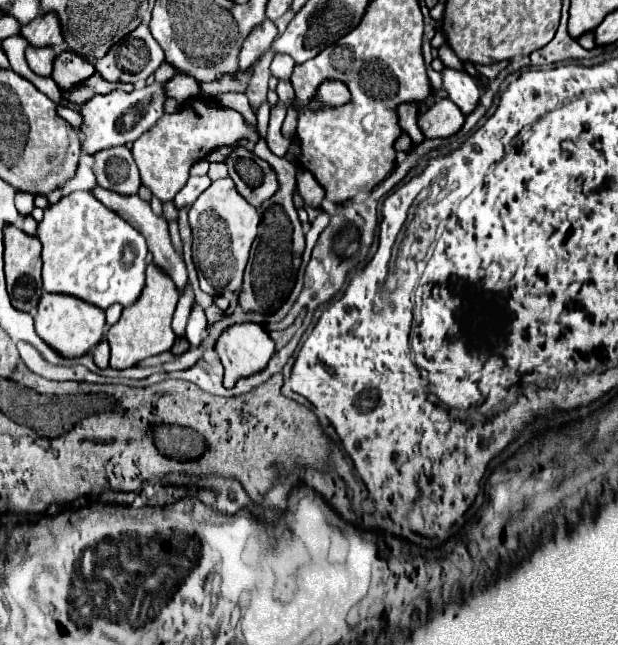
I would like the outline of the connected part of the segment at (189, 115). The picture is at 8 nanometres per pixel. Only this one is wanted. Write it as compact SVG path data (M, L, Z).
M194 96L188 102L180 104L178 112L164 114L150 132L142 134L132 146L134 162L140 170L142 184L150 188L150 192L162 202L174 200L176 192L186 184L190 166L220 146L234 146L240 138L248 138L252 130L246 126L240 112L232 108L224 108L214 98Z

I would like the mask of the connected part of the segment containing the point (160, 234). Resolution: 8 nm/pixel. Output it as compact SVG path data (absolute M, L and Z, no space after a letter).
M96 186L96 188L92 190L92 194L94 194L94 196L96 196L104 206L108 206L110 210L114 210L114 212L116 212L116 214L120 214L122 218L126 218L126 222L130 222L132 226L136 226L136 228L138 228L138 232L140 232L140 234L146 238L146 242L148 242L148 250L150 250L150 252L152 252L152 256L154 256L154 264L156 264L156 266L160 266L162 270L166 270L166 274L170 274L170 278L174 280L176 288L182 292L182 290L184 290L184 286L186 286L188 274L186 274L186 266L184 266L182 256L174 250L174 246L172 246L172 242L170 242L168 222L166 222L166 220L162 220L162 218L158 218L158 216L152 212L150 204L148 204L148 202L144 202L144 200L140 200L140 196L138 196L138 194L134 194L134 196L116 194L116 192L106 190L106 188L102 188L102 186Z

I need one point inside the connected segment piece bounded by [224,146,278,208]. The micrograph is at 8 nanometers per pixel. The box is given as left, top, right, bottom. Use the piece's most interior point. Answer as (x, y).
(255, 180)

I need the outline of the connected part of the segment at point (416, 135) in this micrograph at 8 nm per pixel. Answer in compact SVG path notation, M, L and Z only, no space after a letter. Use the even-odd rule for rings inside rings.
M424 100L424 102L404 102L404 104L398 106L398 122L400 122L402 130L406 130L410 134L410 138L412 138L414 144L418 144L418 142L424 140L422 132L416 126L416 116L418 116L420 108L426 106L428 102L430 100Z

